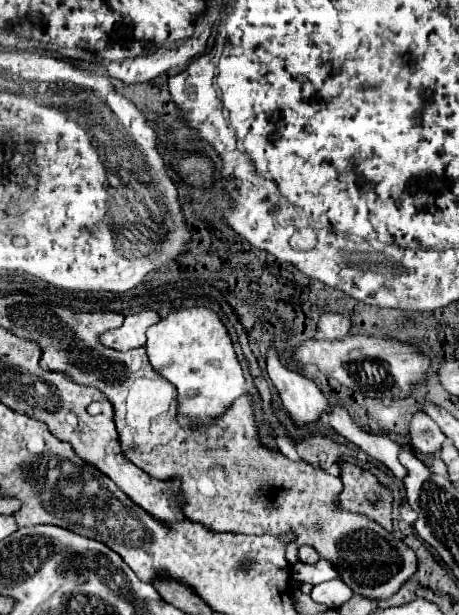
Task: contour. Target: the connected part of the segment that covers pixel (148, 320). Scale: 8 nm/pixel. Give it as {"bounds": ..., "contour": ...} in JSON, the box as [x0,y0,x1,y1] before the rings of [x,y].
{"bounds":[100,310,162,352],"contour":[[[152,310],[126,316],[124,324],[120,328],[116,328],[116,330],[104,332],[104,336],[100,336],[100,342],[110,346],[110,348],[116,348],[120,352],[140,348],[140,346],[146,344],[146,330],[152,324],[158,324],[160,320],[162,320],[160,314],[152,312]]]}

